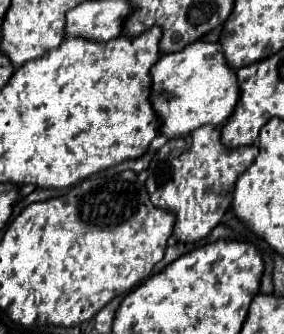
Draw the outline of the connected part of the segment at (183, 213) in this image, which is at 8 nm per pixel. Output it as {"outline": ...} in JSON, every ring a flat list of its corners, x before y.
{"outline":[[200,127,200,131,194,131,192,139,188,143,166,143,162,149,156,151,156,155,150,161,148,167,148,179,146,179,146,191,150,195,150,201,154,207,170,211,176,217,174,223,174,237,178,243,196,243,204,239,222,219,222,215,230,207,230,193,236,183,236,179,252,165,252,161,258,155,258,147,238,147,236,151,224,151,224,145,220,143,220,129,218,127]]}

